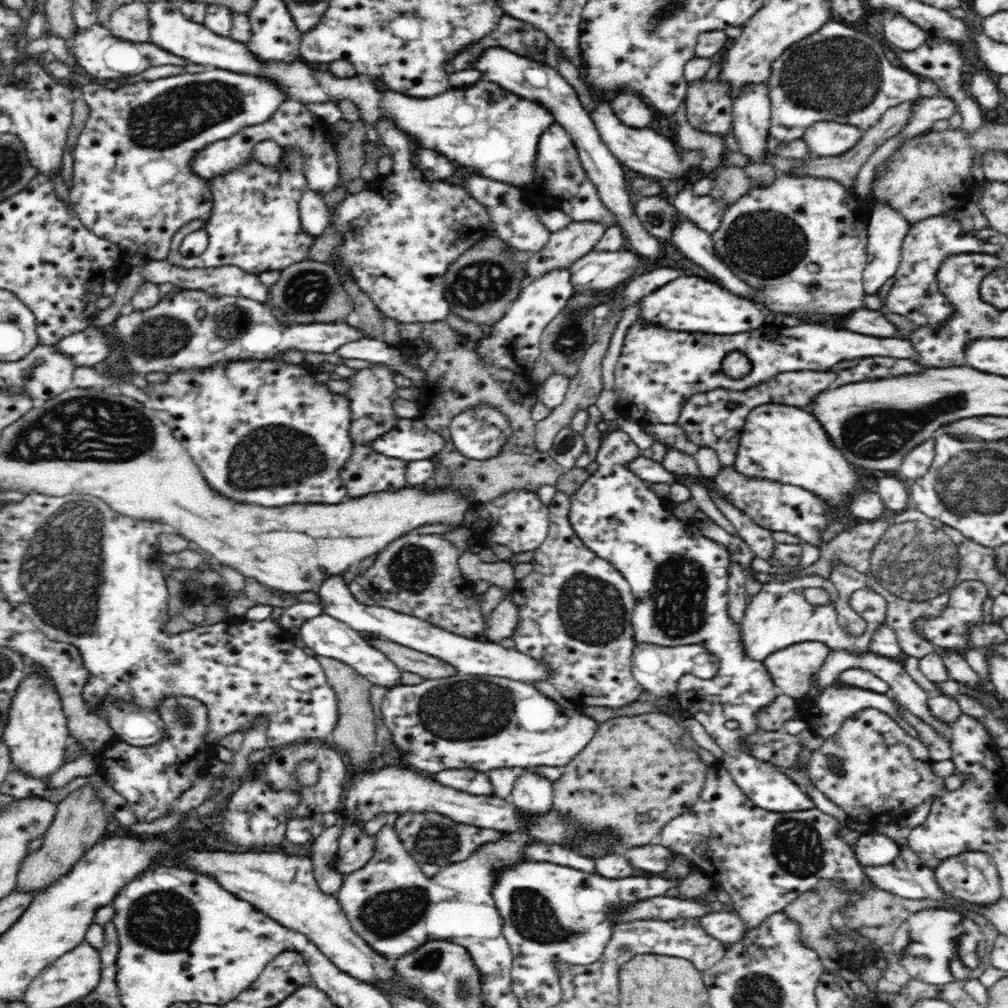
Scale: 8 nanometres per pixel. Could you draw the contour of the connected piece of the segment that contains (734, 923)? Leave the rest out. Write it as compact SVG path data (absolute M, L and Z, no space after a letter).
M731 909L708 914L699 920L701 928L704 928L709 936L728 946L743 940L748 932L746 924Z

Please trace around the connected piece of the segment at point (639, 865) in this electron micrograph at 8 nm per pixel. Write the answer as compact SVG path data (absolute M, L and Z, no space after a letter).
M658 843L632 847L622 852L636 870L664 872L673 859L674 852Z

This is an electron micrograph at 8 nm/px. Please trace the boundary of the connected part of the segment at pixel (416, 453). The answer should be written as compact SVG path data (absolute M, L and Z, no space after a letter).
M401 418L396 428L377 438L373 448L389 458L410 462L438 456L445 448L445 441L442 435L428 429L418 418Z

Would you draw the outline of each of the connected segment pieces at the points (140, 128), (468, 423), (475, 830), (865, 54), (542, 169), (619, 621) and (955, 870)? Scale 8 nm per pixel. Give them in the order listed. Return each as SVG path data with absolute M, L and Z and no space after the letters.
M208 68L202 74L180 74L180 76L168 76L160 78L156 81L141 81L135 84L126 85L117 89L107 89L105 86L99 86L94 83L87 86L80 86L78 95L88 104L90 113L84 128L82 129L76 146L73 149L73 172L72 187L69 188L69 202L73 207L76 216L82 221L82 225L90 231L96 233L98 237L104 237L118 243L122 250L126 250L128 254L140 254L148 257L148 260L166 259L171 249L171 238L175 232L183 225L192 220L208 220L210 212L212 212L212 193L209 186L205 184L206 179L193 174L191 170L191 160L197 150L203 149L211 142L228 138L240 132L242 128L255 124L262 124L276 112L281 102L286 99L292 99L287 96L282 87L278 87L276 83L268 79L260 79L251 75L238 74L236 72L224 71L218 68Z
M480 403L454 416L450 422L449 432L455 448L465 459L487 460L502 453L503 447L513 434L512 428L508 416L500 409Z
M406 812L406 814L398 814L393 818L396 833L414 860L417 863L435 864L439 867L466 860L481 844L498 840L501 837L500 831L462 824L447 816L428 812Z
M836 20L826 22L808 40L797 40L772 63L772 74L767 84L770 92L771 121L769 132L780 143L802 138L805 130L814 123L829 120L840 124L851 124L865 131L874 126L889 109L920 97L919 84L922 78L906 69L892 66L880 42L864 32L856 32Z
M552 123L540 137L534 180L522 187L521 192L524 199L536 208L558 208L560 212L568 214L573 222L592 221L610 227L617 225L616 216L600 202L598 187L588 180L576 147L560 123Z
M556 492L547 506L550 514L548 536L535 551L533 570L520 580L520 586L515 586L524 594L524 598L550 600L518 602L518 628L512 634L512 639L520 653L530 655L550 667L550 678L546 681L553 684L565 699L576 698L586 706L622 708L638 701L638 696L644 692L643 686L633 677L631 665L635 644L632 617L637 600L624 575L611 562L587 550L580 537L573 531L568 520L569 498L570 496L562 492Z
M963 852L962 854L951 856L934 868L934 877L938 885L944 889L947 894L965 904L974 904L975 906L988 906L996 904L1002 900L1002 890L998 871L992 857L986 852Z

